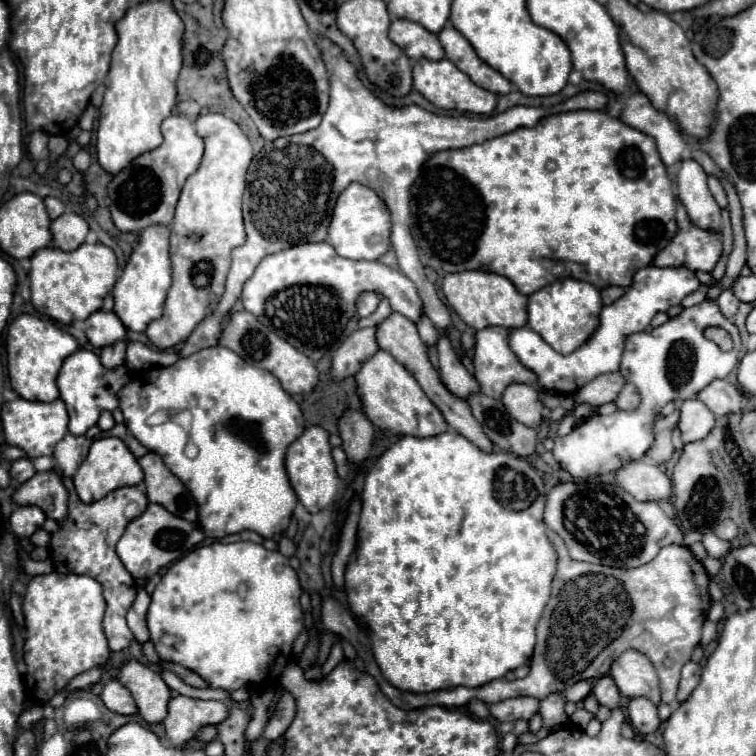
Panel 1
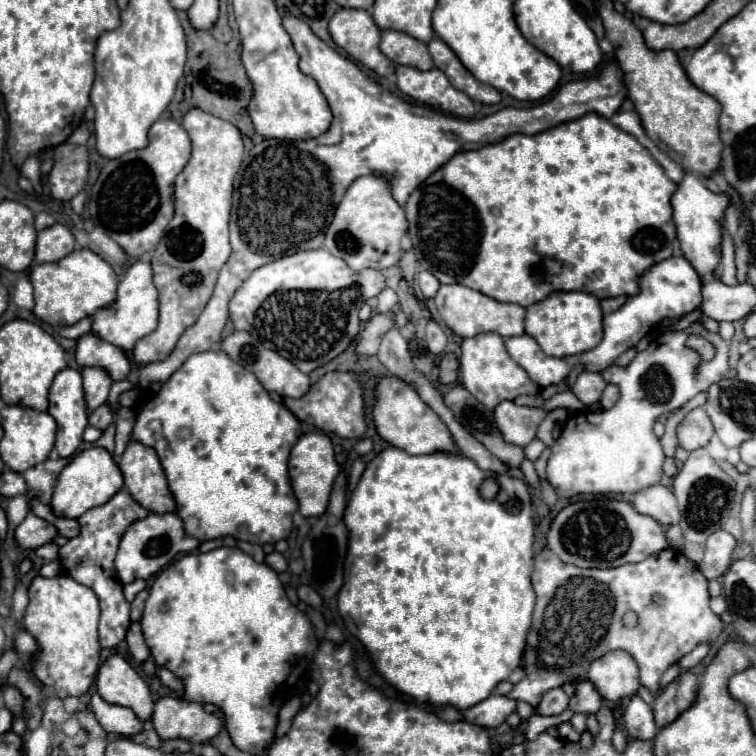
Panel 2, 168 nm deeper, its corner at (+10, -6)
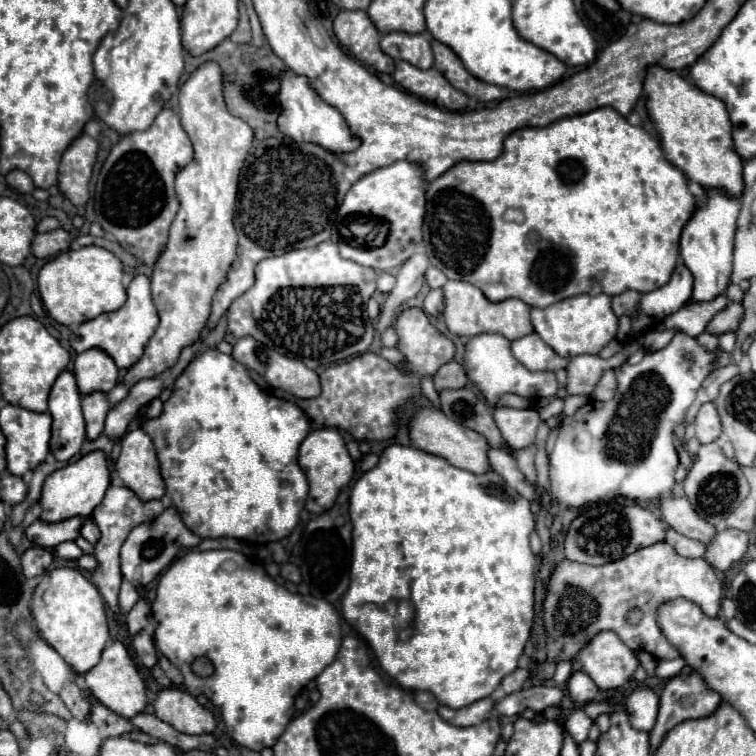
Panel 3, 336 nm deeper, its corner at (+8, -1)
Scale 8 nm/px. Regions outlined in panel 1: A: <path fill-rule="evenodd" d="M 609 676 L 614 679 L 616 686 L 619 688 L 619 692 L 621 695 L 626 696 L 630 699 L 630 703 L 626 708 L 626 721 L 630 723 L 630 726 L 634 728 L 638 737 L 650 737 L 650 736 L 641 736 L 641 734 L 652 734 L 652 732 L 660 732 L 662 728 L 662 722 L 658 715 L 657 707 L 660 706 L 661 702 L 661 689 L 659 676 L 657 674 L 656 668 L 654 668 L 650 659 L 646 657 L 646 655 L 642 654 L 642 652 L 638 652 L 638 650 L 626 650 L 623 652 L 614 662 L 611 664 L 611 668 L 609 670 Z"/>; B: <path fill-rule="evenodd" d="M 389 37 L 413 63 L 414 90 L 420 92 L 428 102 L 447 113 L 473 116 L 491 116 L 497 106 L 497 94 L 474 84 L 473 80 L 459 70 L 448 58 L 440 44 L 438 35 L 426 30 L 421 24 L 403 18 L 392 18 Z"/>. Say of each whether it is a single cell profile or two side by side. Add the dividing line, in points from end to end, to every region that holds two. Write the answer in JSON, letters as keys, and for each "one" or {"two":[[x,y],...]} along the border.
{"A":{"two":[[630,699],[637,696],[647,697],[657,706]]},"B":{"two":[[444,58],[435,60],[421,58],[412,61]]}}

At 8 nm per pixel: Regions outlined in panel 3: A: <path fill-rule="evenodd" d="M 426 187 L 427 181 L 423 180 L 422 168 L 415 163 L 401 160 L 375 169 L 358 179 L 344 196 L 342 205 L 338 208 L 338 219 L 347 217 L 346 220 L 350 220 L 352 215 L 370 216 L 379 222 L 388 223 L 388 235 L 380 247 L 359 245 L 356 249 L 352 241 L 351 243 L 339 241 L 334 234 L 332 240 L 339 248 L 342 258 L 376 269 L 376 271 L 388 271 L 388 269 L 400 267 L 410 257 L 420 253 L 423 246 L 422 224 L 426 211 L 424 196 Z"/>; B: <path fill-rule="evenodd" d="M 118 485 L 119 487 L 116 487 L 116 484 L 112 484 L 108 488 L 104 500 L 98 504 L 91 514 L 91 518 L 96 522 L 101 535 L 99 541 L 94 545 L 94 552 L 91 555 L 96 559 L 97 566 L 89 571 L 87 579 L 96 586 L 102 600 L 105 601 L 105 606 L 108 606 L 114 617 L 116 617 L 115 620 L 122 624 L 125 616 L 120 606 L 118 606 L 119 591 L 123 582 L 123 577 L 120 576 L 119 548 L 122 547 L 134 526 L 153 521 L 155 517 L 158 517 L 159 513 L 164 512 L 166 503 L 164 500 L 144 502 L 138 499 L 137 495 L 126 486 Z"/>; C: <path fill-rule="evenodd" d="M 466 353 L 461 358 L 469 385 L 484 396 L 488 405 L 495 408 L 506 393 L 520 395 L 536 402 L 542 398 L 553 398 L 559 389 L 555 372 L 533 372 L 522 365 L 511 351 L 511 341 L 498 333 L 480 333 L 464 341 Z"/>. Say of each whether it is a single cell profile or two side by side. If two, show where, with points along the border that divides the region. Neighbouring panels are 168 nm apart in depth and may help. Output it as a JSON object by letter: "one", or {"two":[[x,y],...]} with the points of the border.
{"A":"one","B":"one","C":"one"}

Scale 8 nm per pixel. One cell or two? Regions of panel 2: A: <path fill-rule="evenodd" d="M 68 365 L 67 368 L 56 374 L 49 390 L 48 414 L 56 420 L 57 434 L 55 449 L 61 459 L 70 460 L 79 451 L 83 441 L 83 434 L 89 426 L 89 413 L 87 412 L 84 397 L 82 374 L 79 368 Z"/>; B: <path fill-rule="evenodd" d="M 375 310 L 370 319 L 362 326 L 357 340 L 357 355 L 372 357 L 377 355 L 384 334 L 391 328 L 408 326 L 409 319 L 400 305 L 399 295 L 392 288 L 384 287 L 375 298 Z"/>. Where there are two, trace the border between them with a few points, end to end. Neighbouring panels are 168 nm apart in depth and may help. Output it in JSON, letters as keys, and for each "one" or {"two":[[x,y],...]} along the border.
{"A":"one","B":{"two":[[375,310],[379,313],[392,312],[397,326]]}}

